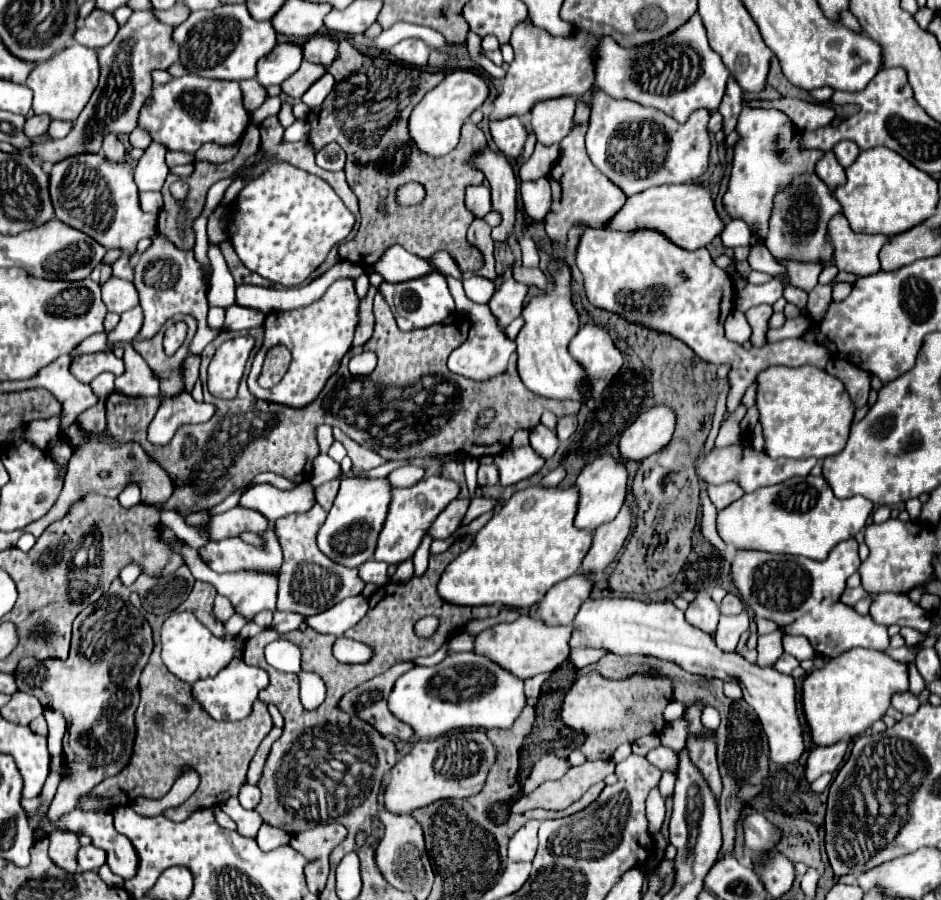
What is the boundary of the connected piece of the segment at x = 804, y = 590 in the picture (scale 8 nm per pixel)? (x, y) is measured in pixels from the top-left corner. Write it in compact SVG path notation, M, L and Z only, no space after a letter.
M847 539L837 543L825 561L813 561L801 555L775 555L765 551L737 551L731 563L731 581L741 593L741 599L753 609L755 617L771 619L779 627L797 619L797 607L813 607L823 599L839 601L845 591L845 581L859 569L857 541Z

